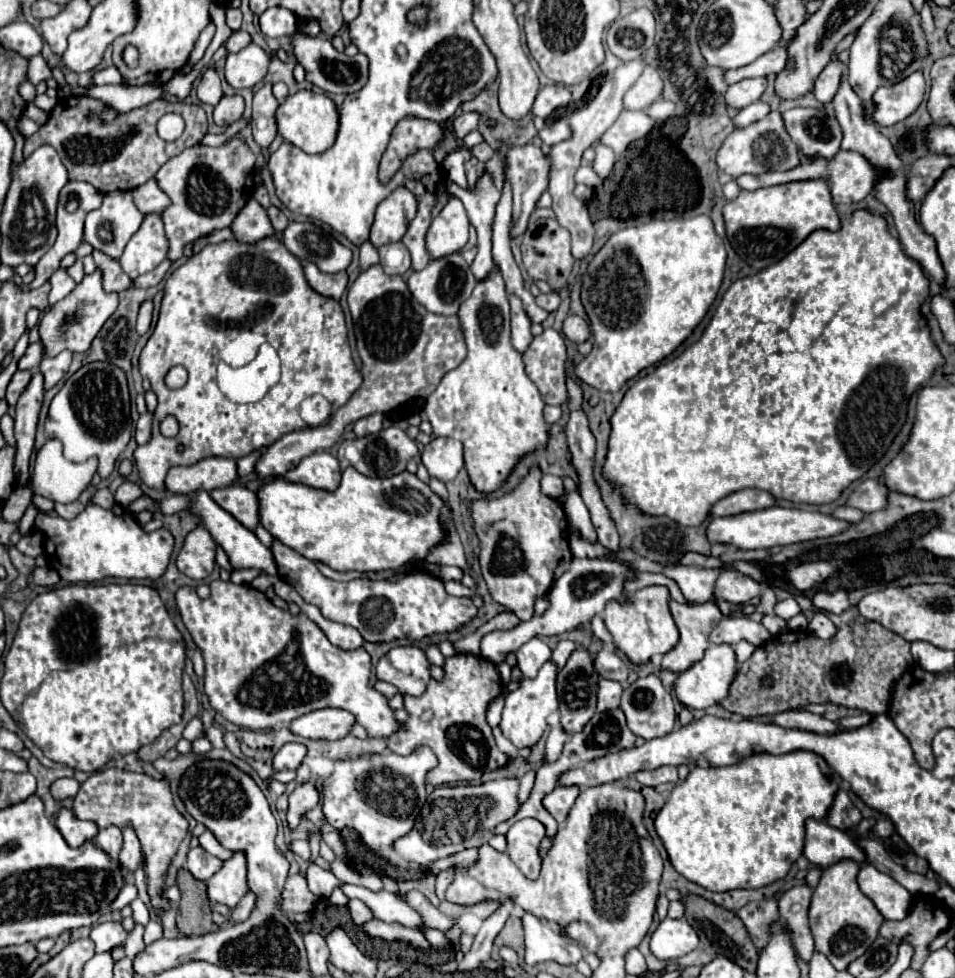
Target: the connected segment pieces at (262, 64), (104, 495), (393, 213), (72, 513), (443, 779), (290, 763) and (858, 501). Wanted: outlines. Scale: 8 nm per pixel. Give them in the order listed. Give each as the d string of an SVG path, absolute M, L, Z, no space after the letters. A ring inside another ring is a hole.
M249 43L239 53L227 55L225 79L231 87L255 87L267 73L269 55L255 43Z
M101 487L101 489L97 489L95 491L95 495L93 495L93 501L97 503L97 505L101 505L101 507L113 507L113 503L115 503L115 499L113 499L113 493L107 489L107 487Z
M397 187L387 199L383 199L375 211L369 241L379 249L381 245L401 241L409 223L417 215L417 199L405 187Z
M83 491L83 493L79 495L79 499L73 501L73 503L67 503L67 505L55 503L55 513L57 513L59 517L63 517L63 519L73 519L73 517L77 517L77 515L85 509L85 505L87 505L89 501L91 501L91 493L89 493L89 491Z
M451 655L443 663L443 679L427 685L421 697L403 697L403 707L409 719L395 735L389 737L387 747L397 755L409 755L415 747L429 747L439 763L427 773L427 783L439 787L455 781L475 781L483 773L503 767L509 757L495 745L491 727L485 721L487 705L501 693L501 679L495 665L477 655Z
M285 743L273 757L273 769L283 771L283 769L297 769L301 761L305 759L307 747L301 743Z
M865 479L859 487L855 487L845 505L855 507L865 515L879 511L887 507L887 487L877 479Z

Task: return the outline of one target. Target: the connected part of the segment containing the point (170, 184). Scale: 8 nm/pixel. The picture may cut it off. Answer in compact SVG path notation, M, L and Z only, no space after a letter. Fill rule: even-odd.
M233 137L229 143L221 145L221 147L205 147L205 145L195 145L185 149L183 153L171 157L159 171L157 171L157 179L159 179L159 187L169 195L171 205L161 213L163 223L165 223L165 237L169 241L169 251L167 251L167 259L169 261L177 261L183 255L183 247L197 239L199 235L229 227L235 219L235 215L239 213L239 209L245 205L245 201L249 199L249 193L253 189L253 177L255 173L255 155L253 151L247 147L245 141L241 141L239 137Z

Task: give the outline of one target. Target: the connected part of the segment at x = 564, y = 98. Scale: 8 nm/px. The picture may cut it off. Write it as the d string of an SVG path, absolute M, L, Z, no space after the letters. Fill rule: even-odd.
M547 85L543 87L537 97L535 97L535 103L533 103L533 109L531 113L535 117L547 117L551 115L557 107L563 107L571 101L571 93L565 85Z

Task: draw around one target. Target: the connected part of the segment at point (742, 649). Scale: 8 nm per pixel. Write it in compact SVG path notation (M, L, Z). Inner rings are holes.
M745 639L743 641L739 641L737 645L735 645L735 653L737 653L737 661L739 663L745 663L751 655L753 655L753 651L755 651L757 647L753 645L753 643L747 643Z

